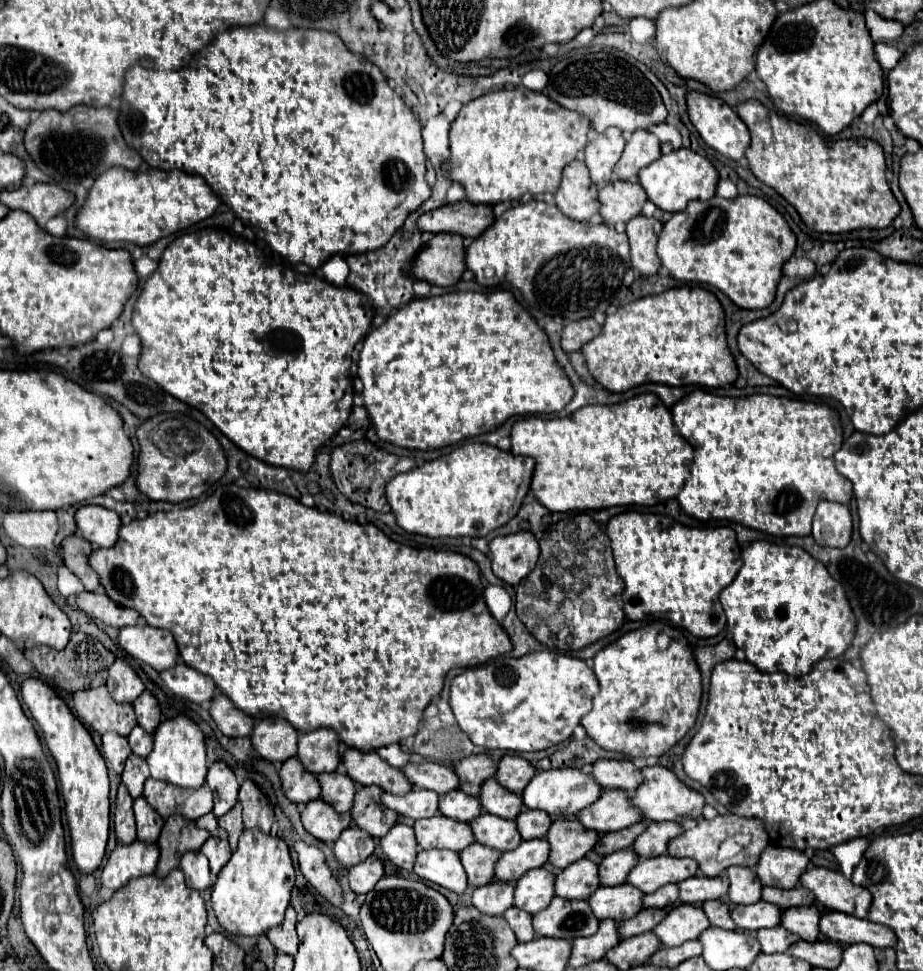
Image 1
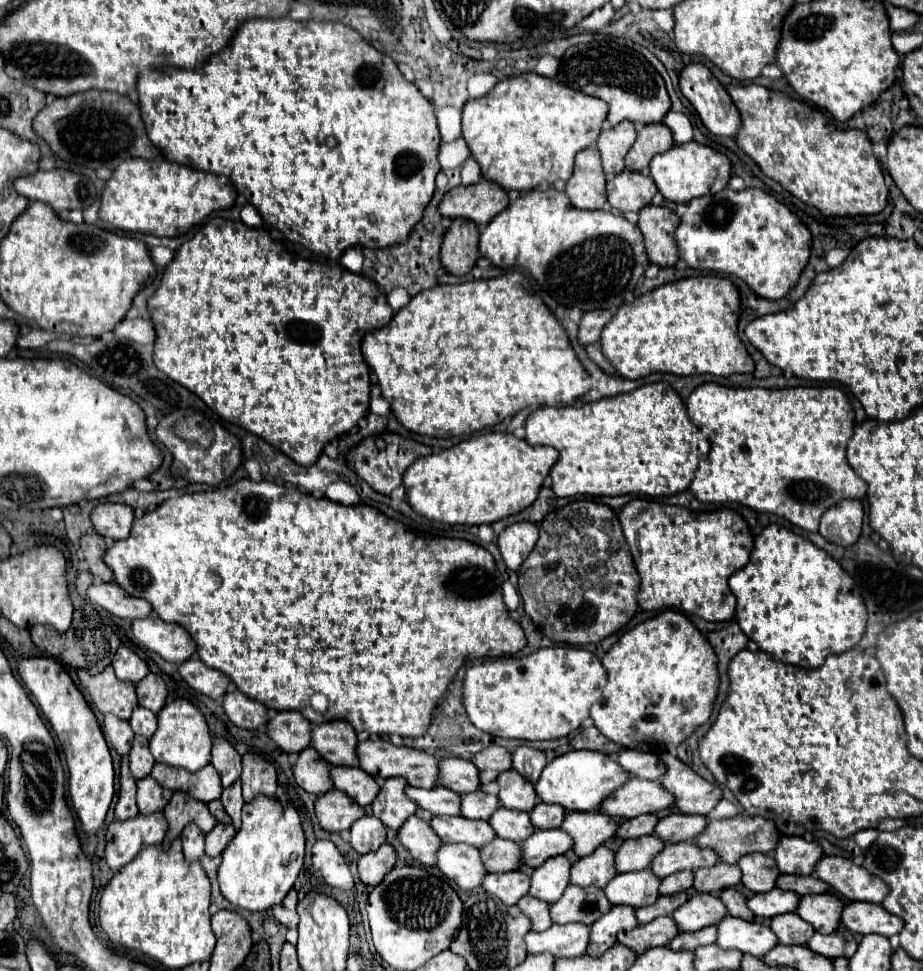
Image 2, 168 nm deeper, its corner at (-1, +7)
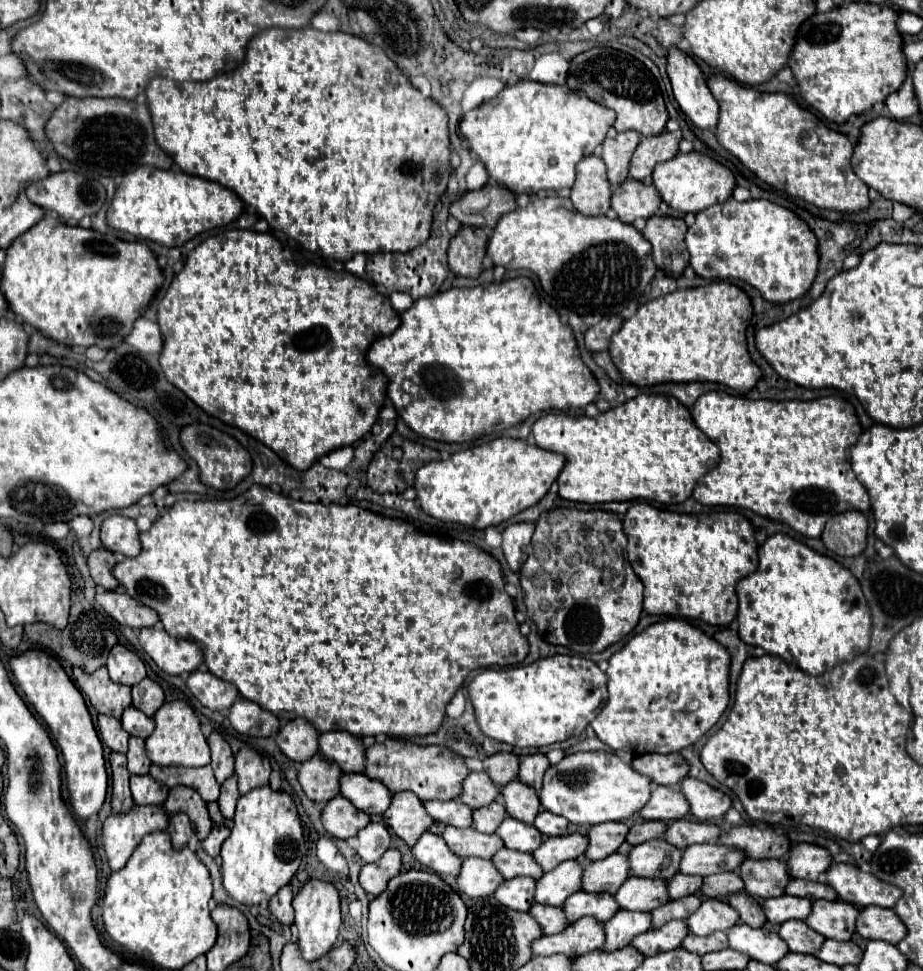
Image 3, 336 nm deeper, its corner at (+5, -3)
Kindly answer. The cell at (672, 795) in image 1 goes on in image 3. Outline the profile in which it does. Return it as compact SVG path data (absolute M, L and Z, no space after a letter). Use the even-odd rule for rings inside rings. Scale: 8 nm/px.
M684 777L680 781L680 791L690 803L690 813L700 821L722 819L732 805L726 793L712 789L710 785L692 777Z

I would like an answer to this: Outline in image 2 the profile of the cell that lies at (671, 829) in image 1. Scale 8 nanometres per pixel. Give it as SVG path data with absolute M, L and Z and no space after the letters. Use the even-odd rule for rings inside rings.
M670 813L660 819L654 835L658 835L666 843L695 840L706 829L708 819L704 815L686 815L686 813Z

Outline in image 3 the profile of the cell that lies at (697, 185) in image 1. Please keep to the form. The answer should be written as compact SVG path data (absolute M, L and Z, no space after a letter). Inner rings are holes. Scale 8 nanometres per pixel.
M678 153L674 159L658 163L652 173L652 183L658 189L662 201L680 213L698 213L714 203L724 203L734 189L734 175L728 167L720 165L708 155L702 153Z

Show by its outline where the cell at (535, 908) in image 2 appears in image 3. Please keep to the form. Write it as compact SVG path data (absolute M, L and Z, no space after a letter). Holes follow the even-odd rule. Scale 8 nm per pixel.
M532 903L530 911L528 911L536 921L538 925L542 927L542 935L554 935L554 933L560 933L568 923L566 923L566 917L562 913L562 909L556 909L556 907L548 907L548 905L540 905L540 903Z

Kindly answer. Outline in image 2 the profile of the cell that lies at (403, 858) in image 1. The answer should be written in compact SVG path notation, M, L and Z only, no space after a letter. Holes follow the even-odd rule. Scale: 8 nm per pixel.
M412 815L400 829L398 837L416 861L420 861L422 865L436 865L436 853L442 841L428 821L422 821L416 815Z

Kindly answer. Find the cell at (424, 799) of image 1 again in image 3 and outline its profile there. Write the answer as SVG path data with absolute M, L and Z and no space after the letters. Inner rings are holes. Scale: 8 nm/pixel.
M426 801L424 809L432 815L434 821L454 827L470 827L472 825L472 809L460 801Z

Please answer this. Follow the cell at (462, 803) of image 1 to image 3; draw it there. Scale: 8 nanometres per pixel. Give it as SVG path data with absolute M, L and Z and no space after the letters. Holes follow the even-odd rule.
M492 801L490 805L486 807L480 807L474 811L472 815L472 827L480 833L494 833L496 827L502 823L502 819L506 817L506 809L504 809L504 803L502 801Z

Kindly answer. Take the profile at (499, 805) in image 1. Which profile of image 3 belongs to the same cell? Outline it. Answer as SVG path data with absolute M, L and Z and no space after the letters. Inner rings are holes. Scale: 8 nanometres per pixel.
M514 779L506 787L502 787L500 793L504 797L506 813L522 823L532 823L534 817L540 813L540 801L534 787Z

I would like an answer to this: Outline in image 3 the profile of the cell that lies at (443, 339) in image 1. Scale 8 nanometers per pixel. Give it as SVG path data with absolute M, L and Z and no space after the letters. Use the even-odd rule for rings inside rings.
M516 277L516 279L508 279L502 283L490 283L490 285L480 285L480 287L462 287L462 289L448 289L442 293L436 293L432 297L422 297L418 301L414 301L414 305L410 309L406 309L402 313L402 321L400 327L386 337L380 337L366 353L366 361L368 365L380 369L386 379L388 379L388 387L386 387L386 395L390 397L398 417L420 437L424 439L434 439L434 441L442 441L442 443L466 443L466 441L474 441L480 439L482 435L490 435L496 431L504 431L510 429L518 423L522 423L526 417L538 413L538 411L550 411L550 409L580 409L586 407L588 403L596 401L598 395L598 383L594 379L594 375L586 369L586 365L580 359L572 329L564 323L560 323L558 313L542 299L538 299L536 295L536 287L528 277Z

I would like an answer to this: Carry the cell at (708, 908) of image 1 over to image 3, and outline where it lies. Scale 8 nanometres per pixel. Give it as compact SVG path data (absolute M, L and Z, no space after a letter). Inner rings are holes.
M734 893L734 895L730 895L728 903L730 903L732 909L738 911L742 923L750 925L752 929L758 929L758 927L764 925L764 921L766 921L764 911L762 911L760 903L754 897L744 895L744 893Z

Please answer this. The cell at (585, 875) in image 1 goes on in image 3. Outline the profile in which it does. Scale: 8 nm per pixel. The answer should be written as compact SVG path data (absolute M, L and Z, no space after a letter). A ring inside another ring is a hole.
M612 853L602 861L592 861L582 873L582 891L586 893L616 893L618 887L628 879L628 859L626 855Z

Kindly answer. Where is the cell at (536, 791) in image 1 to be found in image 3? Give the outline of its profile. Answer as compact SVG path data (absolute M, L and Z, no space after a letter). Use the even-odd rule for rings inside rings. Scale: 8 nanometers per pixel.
M574 753L546 771L538 797L546 811L562 815L570 823L596 825L602 821L624 821L648 801L650 779L638 775L614 753Z

